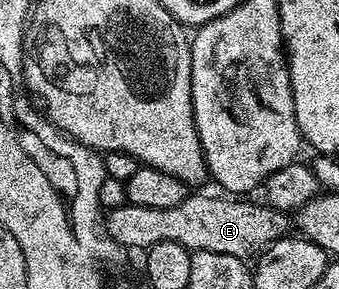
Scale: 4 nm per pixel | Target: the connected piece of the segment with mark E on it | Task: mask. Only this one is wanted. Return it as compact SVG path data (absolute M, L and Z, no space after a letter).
M190 194L181 204L169 206L166 210L126 203L107 213L106 232L124 250L147 250L158 242L178 242L178 246L186 246L191 253L230 254L247 261L248 256L255 257L289 231L289 217L275 208L269 208L267 203L251 204L248 198L220 196Z

